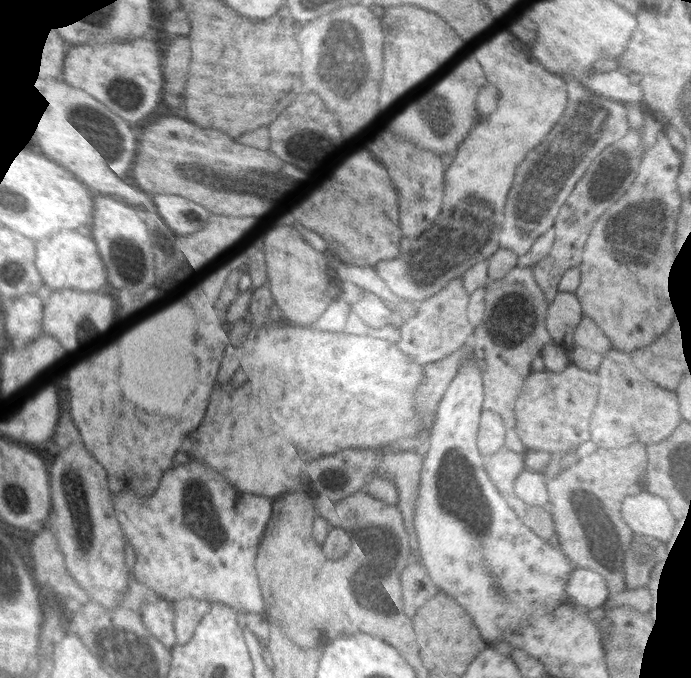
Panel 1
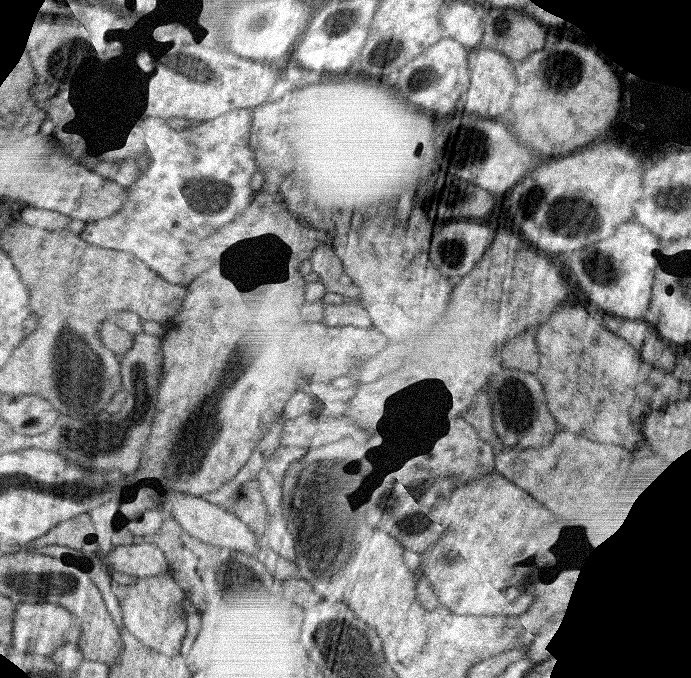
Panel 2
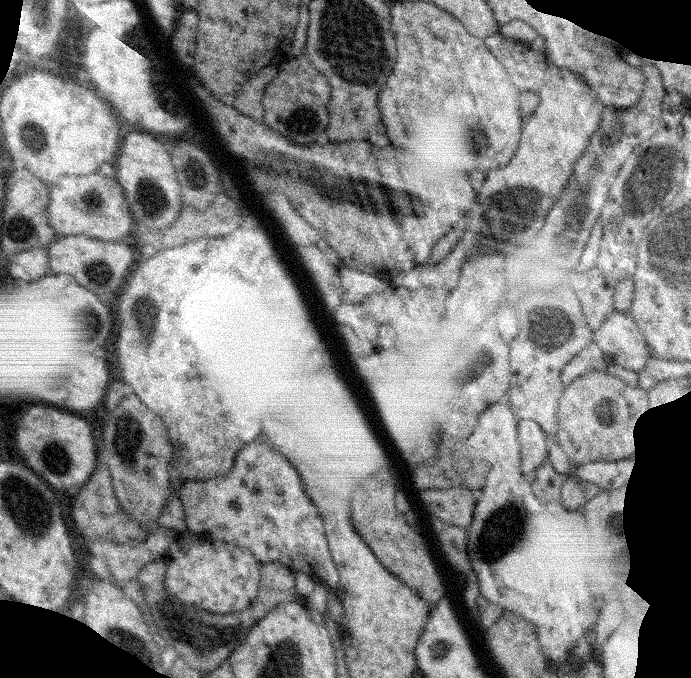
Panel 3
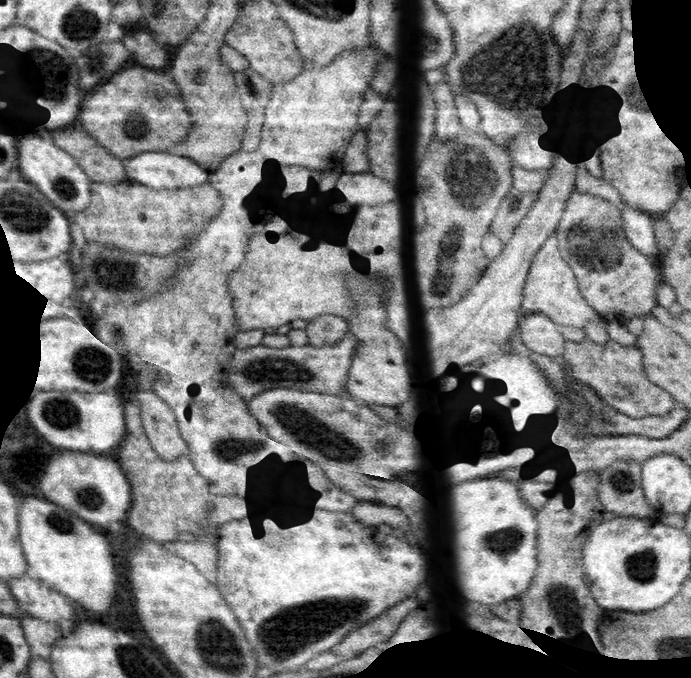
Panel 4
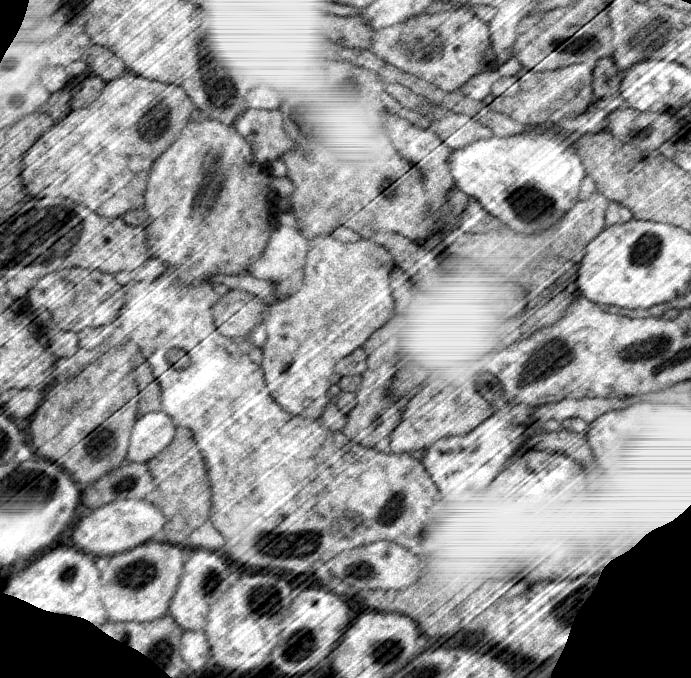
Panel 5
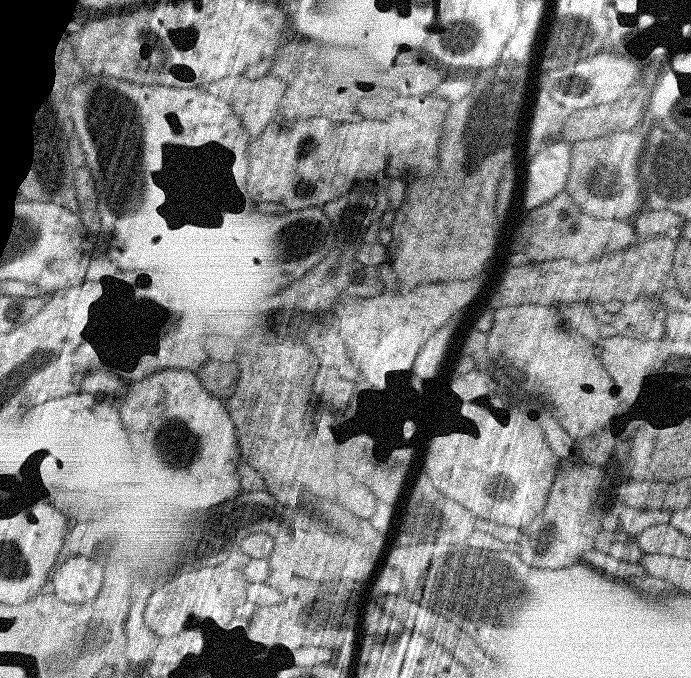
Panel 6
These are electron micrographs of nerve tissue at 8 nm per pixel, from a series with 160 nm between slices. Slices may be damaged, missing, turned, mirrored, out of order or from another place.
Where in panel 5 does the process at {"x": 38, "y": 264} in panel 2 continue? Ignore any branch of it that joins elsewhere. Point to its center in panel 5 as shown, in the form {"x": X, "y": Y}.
{"x": 547, "y": 263}

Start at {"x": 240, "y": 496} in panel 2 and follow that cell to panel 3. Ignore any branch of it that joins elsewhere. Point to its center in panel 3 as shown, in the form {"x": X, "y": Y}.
{"x": 482, "y": 286}

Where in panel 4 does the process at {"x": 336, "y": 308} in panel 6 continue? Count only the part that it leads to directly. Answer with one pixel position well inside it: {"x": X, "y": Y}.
{"x": 324, "y": 330}

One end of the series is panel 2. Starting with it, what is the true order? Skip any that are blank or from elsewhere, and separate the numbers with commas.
2, 1, 3, 5, 4, 6

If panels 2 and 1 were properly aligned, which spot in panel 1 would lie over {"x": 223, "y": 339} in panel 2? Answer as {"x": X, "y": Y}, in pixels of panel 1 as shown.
{"x": 295, "y": 417}

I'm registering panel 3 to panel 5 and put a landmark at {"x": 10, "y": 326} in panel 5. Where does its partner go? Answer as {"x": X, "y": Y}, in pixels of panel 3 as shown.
{"x": 250, "y": 28}

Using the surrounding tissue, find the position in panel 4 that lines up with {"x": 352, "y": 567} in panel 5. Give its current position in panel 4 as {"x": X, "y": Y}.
{"x": 166, "y": 433}

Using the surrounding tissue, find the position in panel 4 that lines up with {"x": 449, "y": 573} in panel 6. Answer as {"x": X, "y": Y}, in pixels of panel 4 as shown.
{"x": 509, "y": 115}

